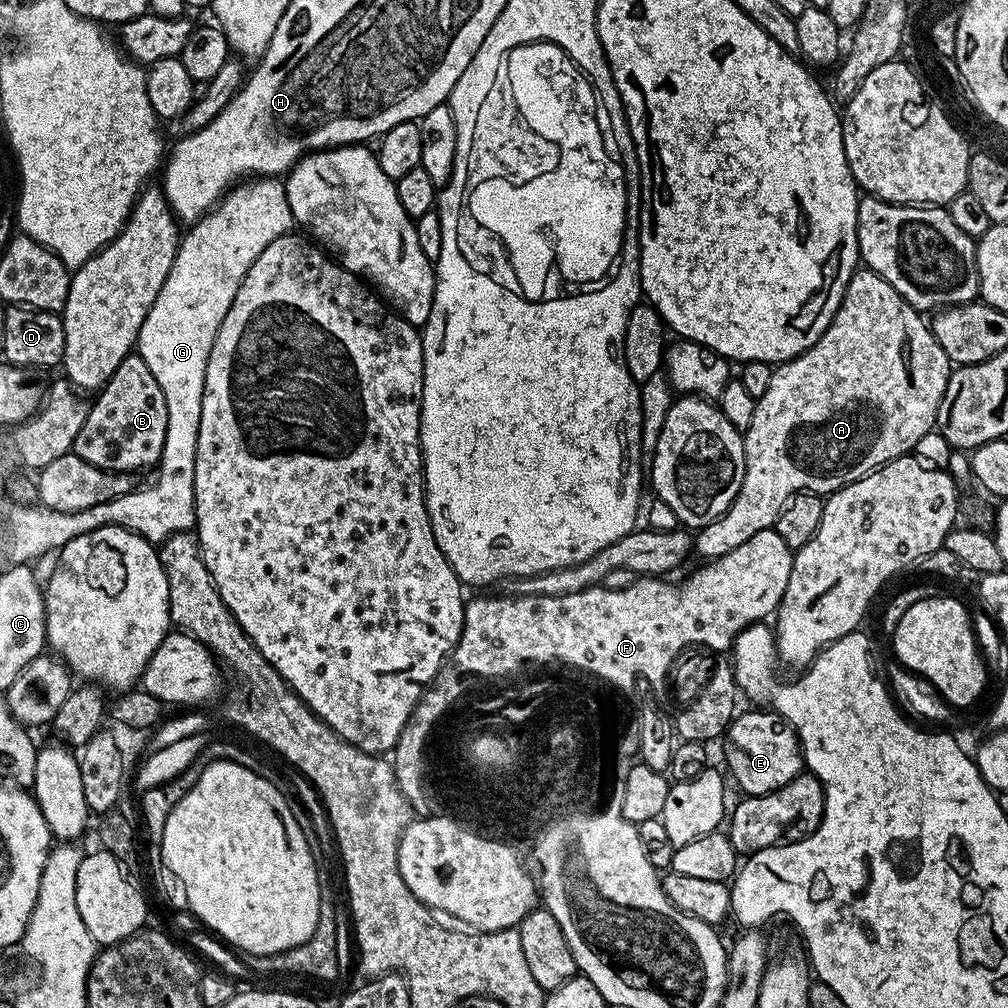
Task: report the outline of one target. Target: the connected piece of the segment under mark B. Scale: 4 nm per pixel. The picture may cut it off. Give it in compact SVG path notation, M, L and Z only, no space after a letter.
M130 354L124 359L122 366L114 370L107 384L95 393L94 399L86 414L86 422L82 422L82 430L78 430L78 438L74 438L72 452L90 466L98 466L107 472L136 474L139 468L152 468L163 454L163 442L166 441L167 432L167 408L162 387L154 378L154 374L150 374L150 366L146 366L146 362L142 362L138 354Z

